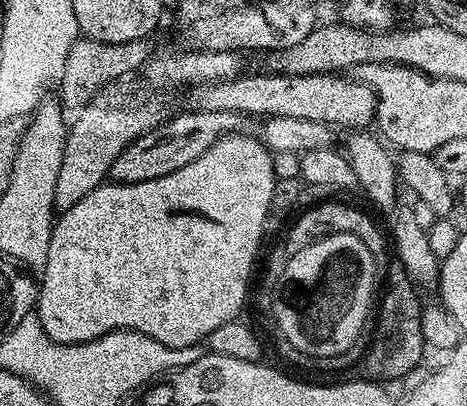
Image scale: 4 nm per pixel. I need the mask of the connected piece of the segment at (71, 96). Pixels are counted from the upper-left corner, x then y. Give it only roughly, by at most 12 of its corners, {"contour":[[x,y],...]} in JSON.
{"contour":[[78,37],[59,100],[79,113],[104,86],[140,71],[147,38],[105,44]]}

